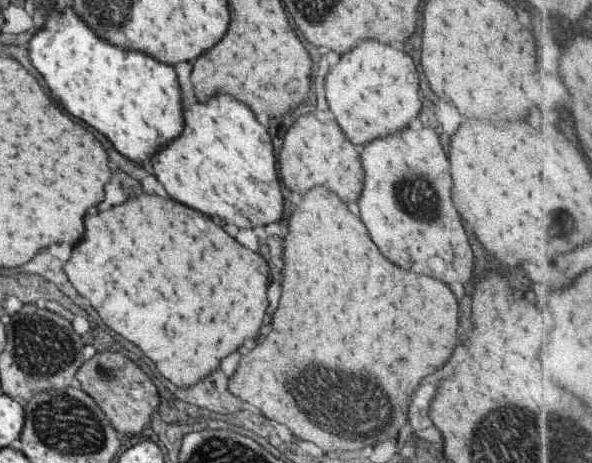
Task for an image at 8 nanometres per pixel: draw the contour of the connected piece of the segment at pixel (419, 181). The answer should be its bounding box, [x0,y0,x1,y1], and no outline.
[358,129,474,285]

